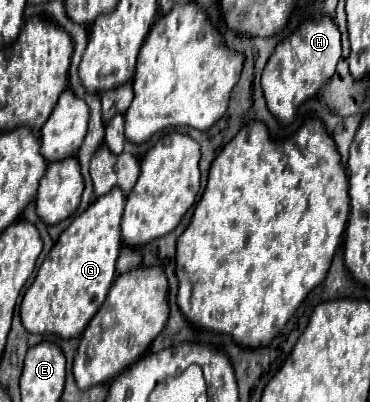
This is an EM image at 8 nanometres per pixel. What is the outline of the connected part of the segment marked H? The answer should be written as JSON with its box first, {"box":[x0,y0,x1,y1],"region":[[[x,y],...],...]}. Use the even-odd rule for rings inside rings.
{"box":[262,17,340,123],"region":[[[330,17],[316,21],[306,21],[296,33],[280,41],[270,55],[262,73],[262,91],[268,111],[282,123],[294,123],[298,107],[312,99],[336,73],[336,63],[340,59],[340,31]]]}

